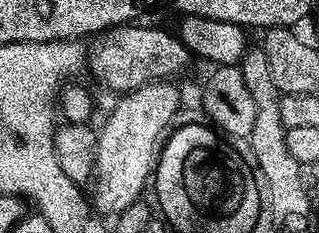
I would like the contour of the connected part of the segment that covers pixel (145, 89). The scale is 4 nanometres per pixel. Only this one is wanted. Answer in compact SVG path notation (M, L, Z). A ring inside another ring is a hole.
M172 80L151 82L117 97L120 99L116 107L109 112L104 127L99 127L96 135L96 191L91 191L90 201L97 214L115 216L130 208L130 204L141 201L147 178L156 169L162 139L177 121L175 118L180 110L180 90L176 84Z

